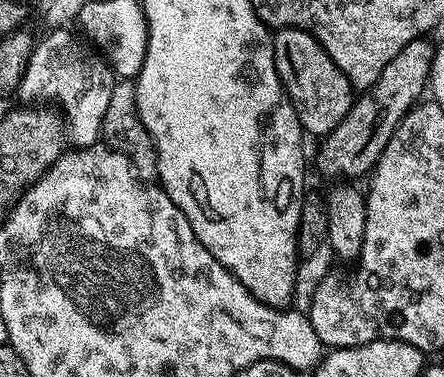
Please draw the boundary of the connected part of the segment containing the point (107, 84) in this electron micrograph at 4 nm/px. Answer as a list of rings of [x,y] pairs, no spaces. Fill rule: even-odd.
[[[67,28],[52,29],[47,32],[51,34],[34,43],[17,94],[27,104],[54,104],[61,108],[65,119],[65,134],[70,145],[82,148],[96,145],[100,141],[105,108],[109,108],[117,77],[103,54],[94,49],[91,51],[86,46],[88,43],[78,33],[70,34],[69,31]]]

